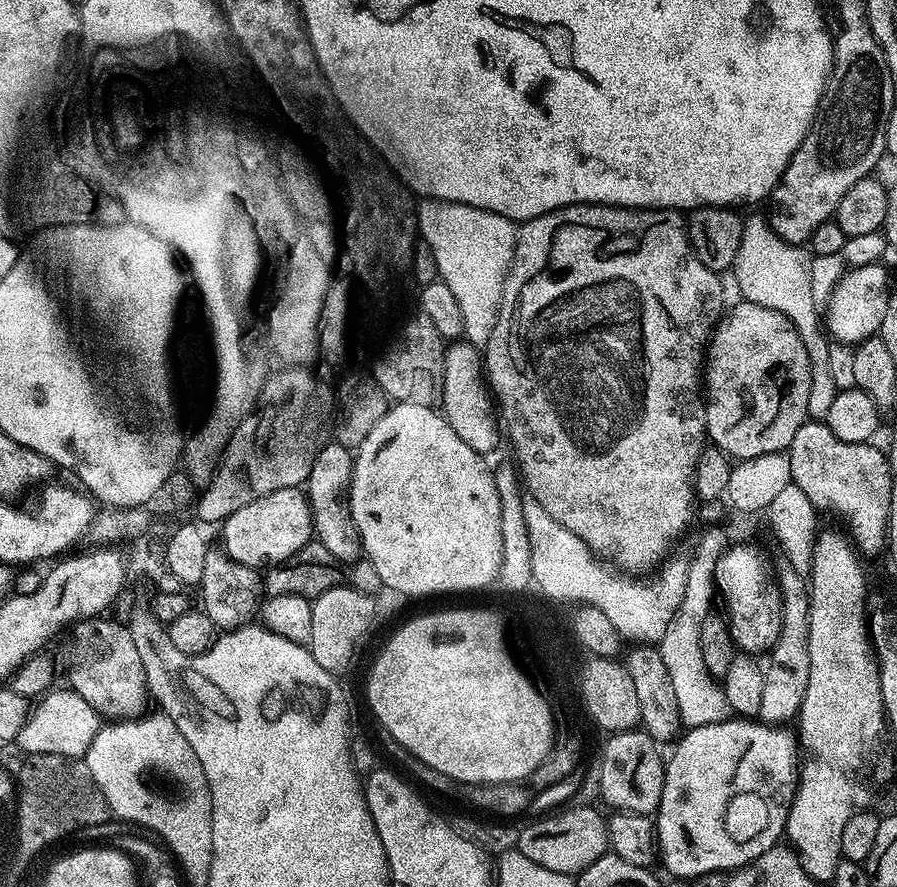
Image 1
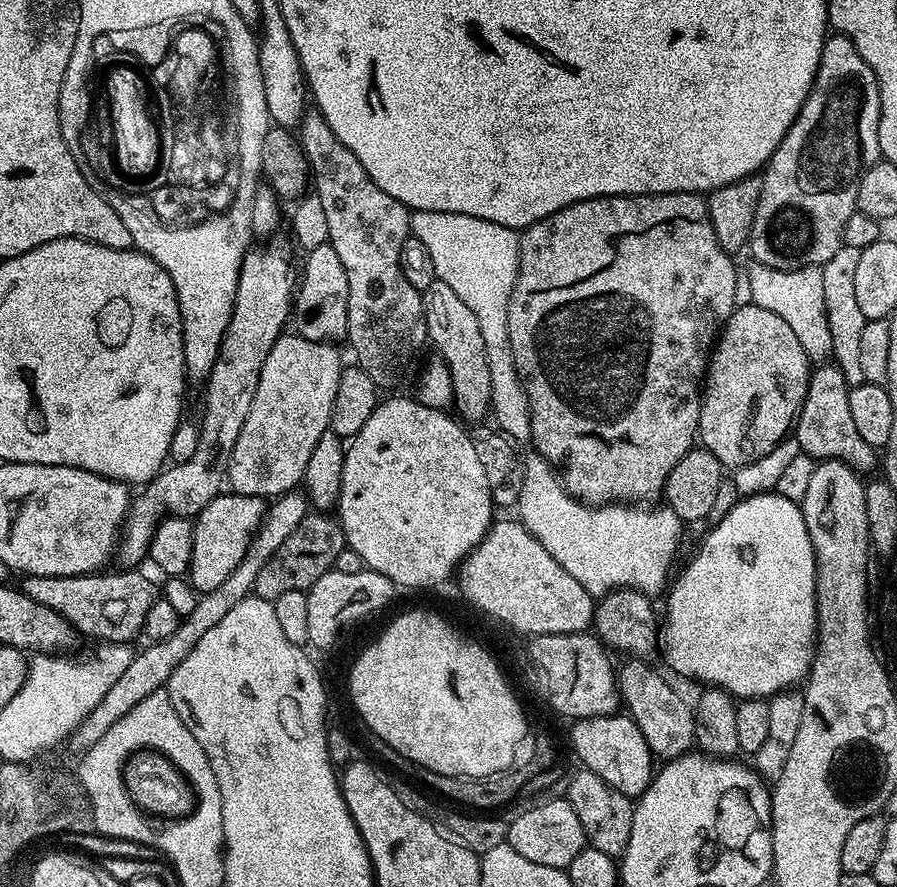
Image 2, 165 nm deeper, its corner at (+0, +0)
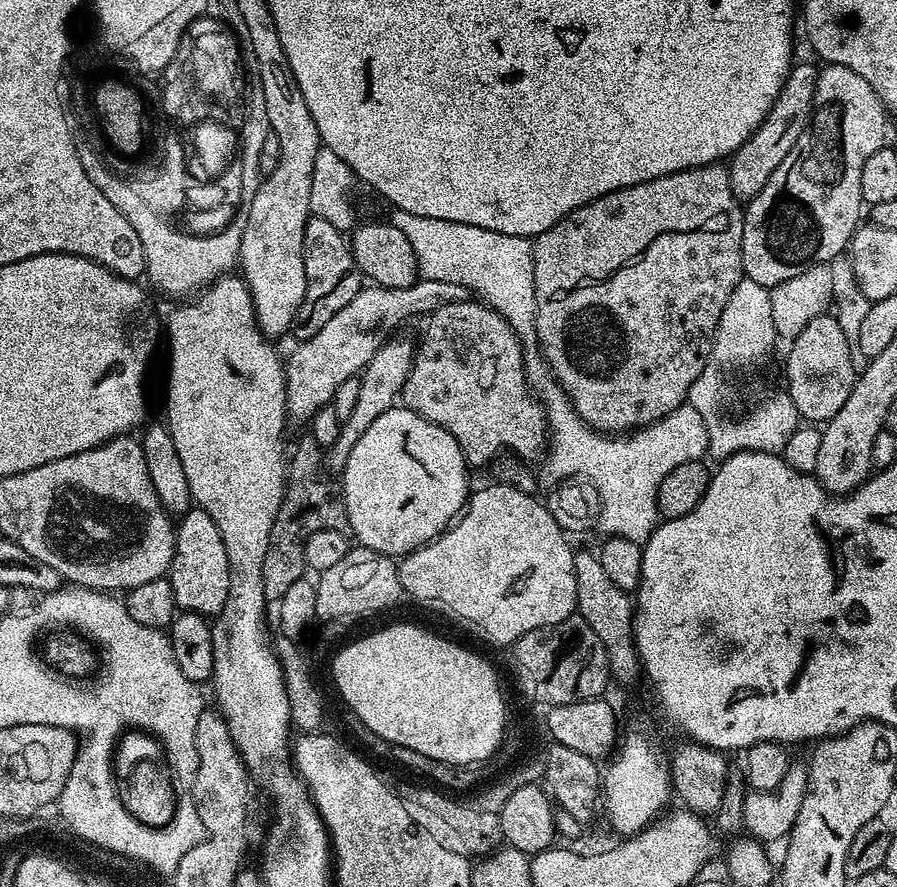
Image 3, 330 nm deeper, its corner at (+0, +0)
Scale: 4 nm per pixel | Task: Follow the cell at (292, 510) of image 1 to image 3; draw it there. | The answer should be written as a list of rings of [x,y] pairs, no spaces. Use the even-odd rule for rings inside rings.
[[[199,506],[189,507],[183,513],[184,520],[175,525],[176,549],[170,569],[170,579],[176,607],[180,610],[199,612],[205,618],[212,618],[220,611],[222,601],[226,598],[226,561],[224,558],[224,543],[222,534],[210,518]]]

